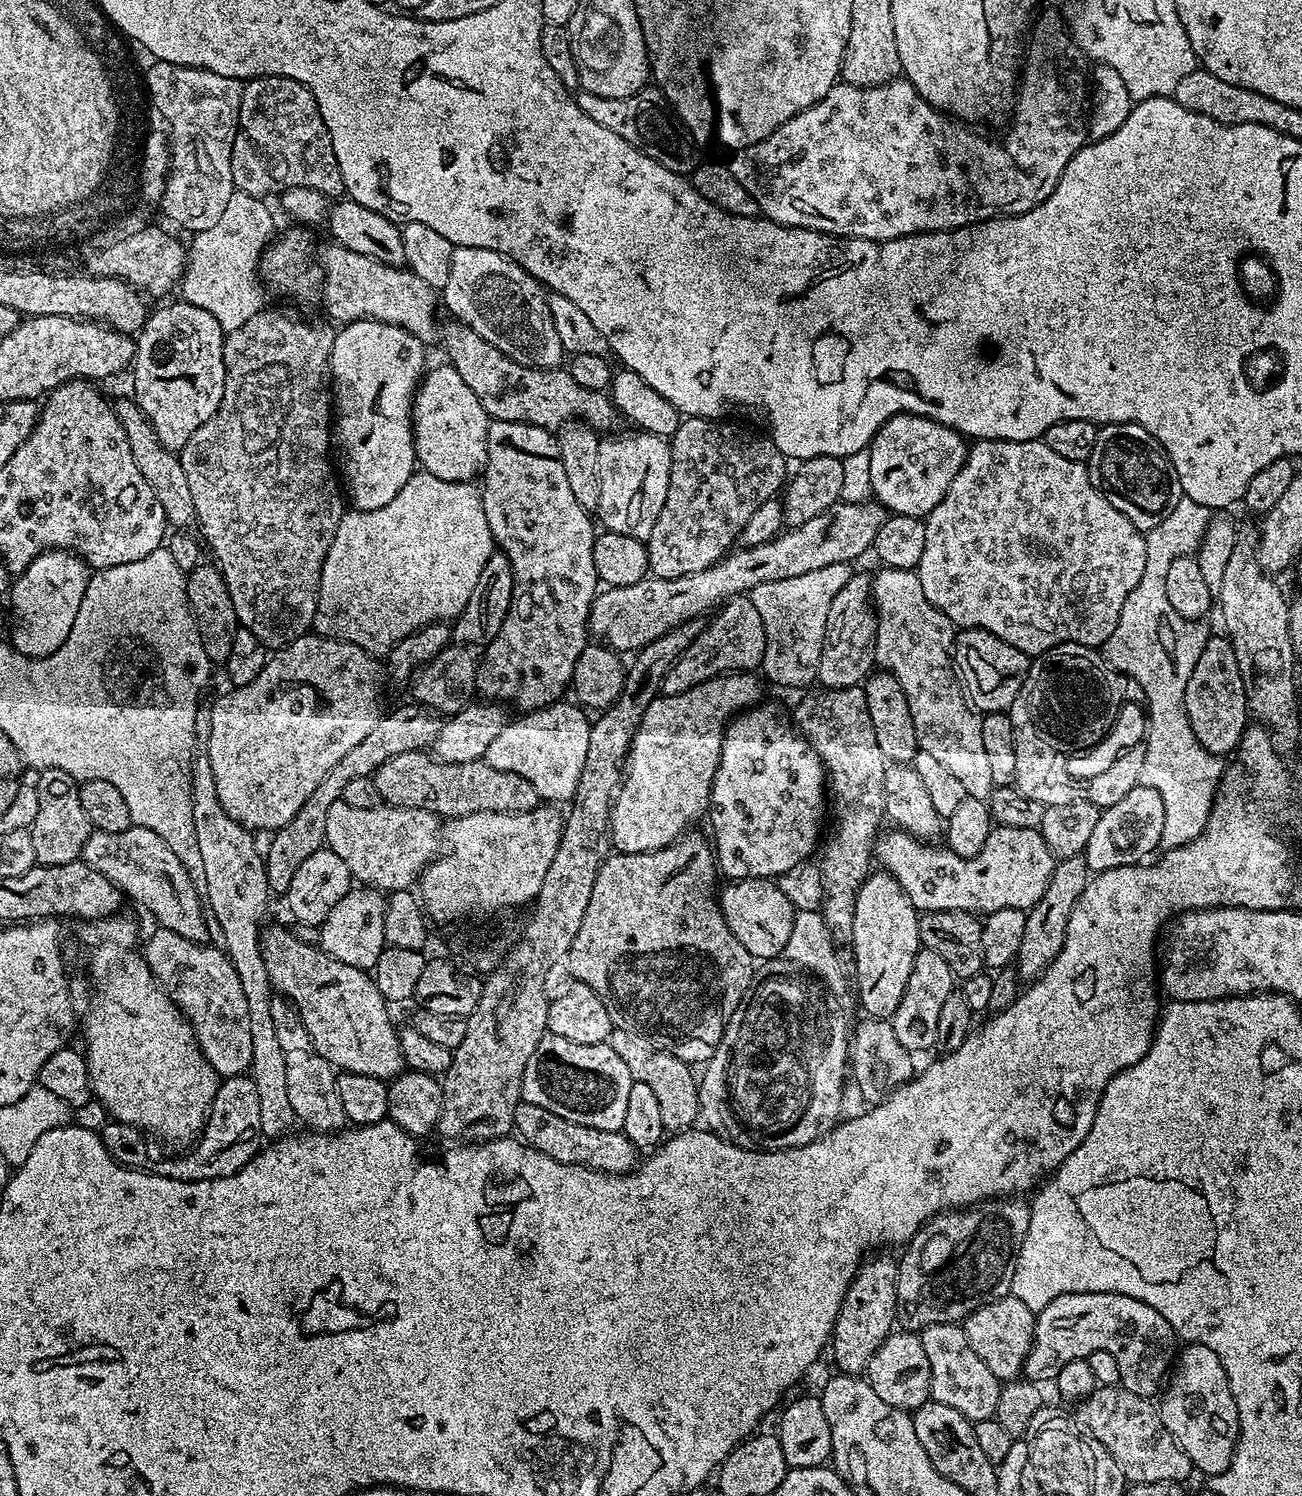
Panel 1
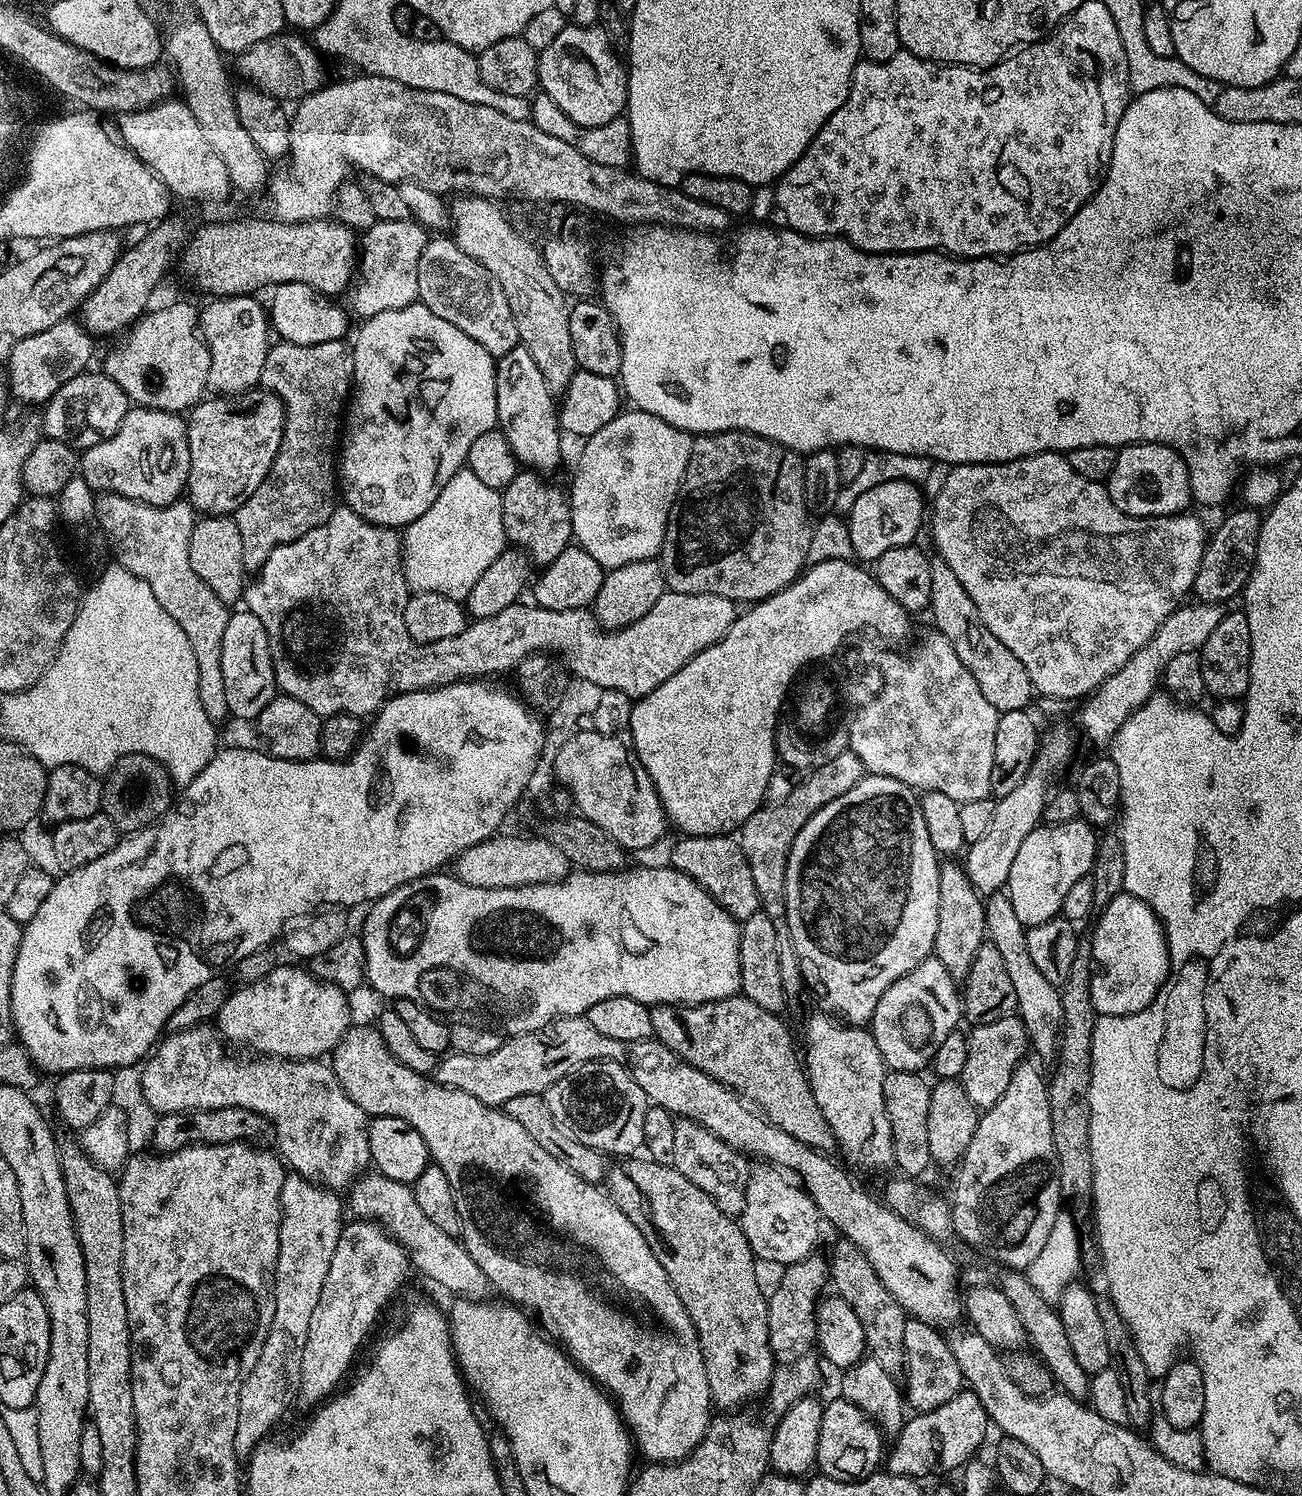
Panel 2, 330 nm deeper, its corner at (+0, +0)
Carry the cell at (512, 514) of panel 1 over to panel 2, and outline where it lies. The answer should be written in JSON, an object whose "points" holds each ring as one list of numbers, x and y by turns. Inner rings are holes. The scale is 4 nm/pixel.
{"points":[[523,346,510,350,495,361,496,366,496,418,498,428,503,432,509,450,517,461,528,470,556,468,560,464,560,418,558,404,552,396,538,362]]}

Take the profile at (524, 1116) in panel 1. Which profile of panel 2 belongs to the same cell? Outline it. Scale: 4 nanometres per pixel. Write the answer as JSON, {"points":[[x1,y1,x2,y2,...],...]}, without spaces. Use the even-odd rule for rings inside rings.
{"points":[[640,1158,621,1159,619,1162,613,1163,616,1164,613,1168,611,1165,607,1169,606,1185,608,1184,608,1188,606,1187,606,1192,607,1195,612,1197,612,1201,616,1203,618,1210,622,1210,622,1214,626,1214,626,1218,630,1218,630,1222,634,1222,634,1226,638,1226,638,1230,654,1250,654,1258,658,1258,662,1270,666,1270,666,1278,670,1278,678,1298,682,1298,682,1306,686,1306,686,1314,690,1314,690,1322,700,1339,700,1349,706,1366,706,1378,710,1382,713,1405,717,1409,736,1408,739,1404,748,1404,751,1400,758,1399,759,1396,761,1399,767,1393,768,1387,772,1385,774,1371,774,1357,770,1339,770,1317,768,1314,769,1301,766,1296,760,1293,760,1284,756,1281,756,1267,758,1267,758,1264,753,1257,750,1246,746,1242,746,1238,742,1234,739,1223,733,1217,727,1216,722,1210,718,1210,716,1203,707,1194,702,1190,698,1190,698,1186,694,1186,694,1182,690,1182,690,1178,686,1178,671,1164,656,1164,651,1158,636,1159]]}

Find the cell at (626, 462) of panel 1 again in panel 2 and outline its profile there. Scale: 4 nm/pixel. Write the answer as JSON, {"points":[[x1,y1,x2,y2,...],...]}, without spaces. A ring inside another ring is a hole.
{"points":[[621,411,619,416,606,422,602,430,583,441,584,449,580,452,576,473,572,476,572,536,575,543,585,548,590,558,594,558,594,562,598,562,605,570,659,557,668,516,672,512,676,494,680,490,680,481,684,479,684,471,690,462,693,437,689,433,670,426,670,422,649,412,631,411]]}

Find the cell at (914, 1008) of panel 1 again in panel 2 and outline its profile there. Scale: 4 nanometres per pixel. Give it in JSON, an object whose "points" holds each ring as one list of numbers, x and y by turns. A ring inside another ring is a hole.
{"points":[[934,958,921,962,914,970,910,970,898,982,894,982,882,994,876,1007,876,1013,870,1021,870,1031,877,1045,883,1052,884,1063,894,1072,916,1072,920,1067,927,1065,938,1049,949,1043,948,1035,956,1028,956,1023,962,1020,962,996,958,991,957,981]]}

